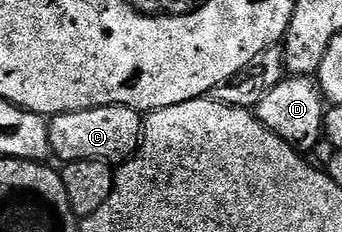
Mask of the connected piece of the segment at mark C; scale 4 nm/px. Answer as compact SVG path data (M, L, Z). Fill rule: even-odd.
M103 106L82 112L57 114L48 123L52 154L67 164L78 160L94 160L119 164L131 158L140 146L140 136L144 132L141 111L125 106Z

